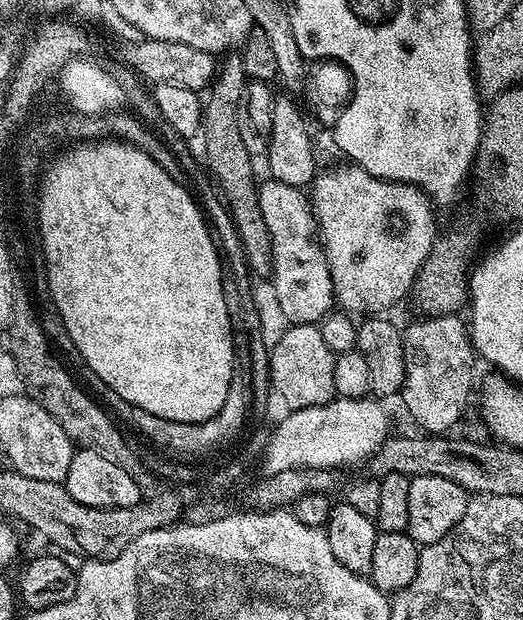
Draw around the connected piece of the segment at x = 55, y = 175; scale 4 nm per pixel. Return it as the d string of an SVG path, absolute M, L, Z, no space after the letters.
M102 139L97 143L99 145L74 145L50 161L50 180L46 181L46 191L42 196L42 253L45 257L50 299L54 301L56 311L83 362L121 399L126 399L128 403L143 408L152 415L178 423L196 424L212 420L224 405L236 370L234 329L230 325L228 303L224 303L224 261L219 246L214 246L210 229L206 226L193 195L189 193L190 189L174 179L171 170L153 152L147 151L141 144L127 143L121 139Z

